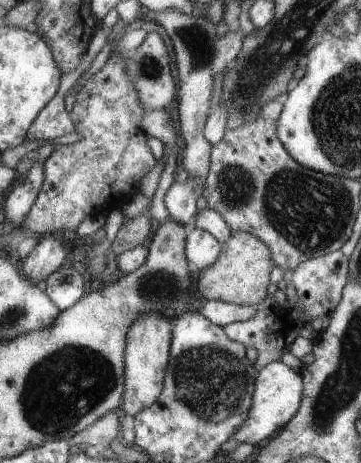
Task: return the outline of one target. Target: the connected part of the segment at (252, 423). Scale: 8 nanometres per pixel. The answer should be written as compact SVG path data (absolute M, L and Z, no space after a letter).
M279 360L270 361L257 372L247 417L243 419L243 425L235 428L235 433L229 439L259 447L293 417L301 401L301 391L303 391L301 372L294 371Z

